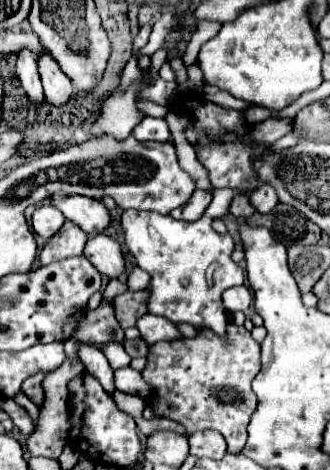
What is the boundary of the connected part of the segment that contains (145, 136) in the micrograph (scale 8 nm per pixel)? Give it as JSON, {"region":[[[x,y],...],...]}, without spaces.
{"region":[[[144,118],[132,132],[134,138],[138,140],[158,140],[158,142],[166,142],[170,140],[170,128],[168,122],[164,118]]]}

